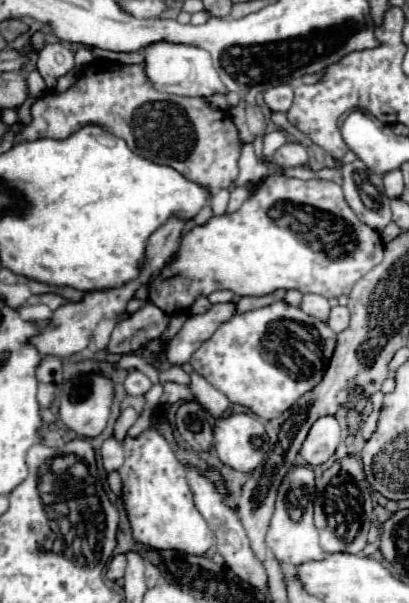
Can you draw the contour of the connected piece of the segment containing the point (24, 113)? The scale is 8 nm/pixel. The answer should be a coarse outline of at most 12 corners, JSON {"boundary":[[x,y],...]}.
{"boundary":[[34,98],[26,100],[18,110],[18,124],[28,126]]}

